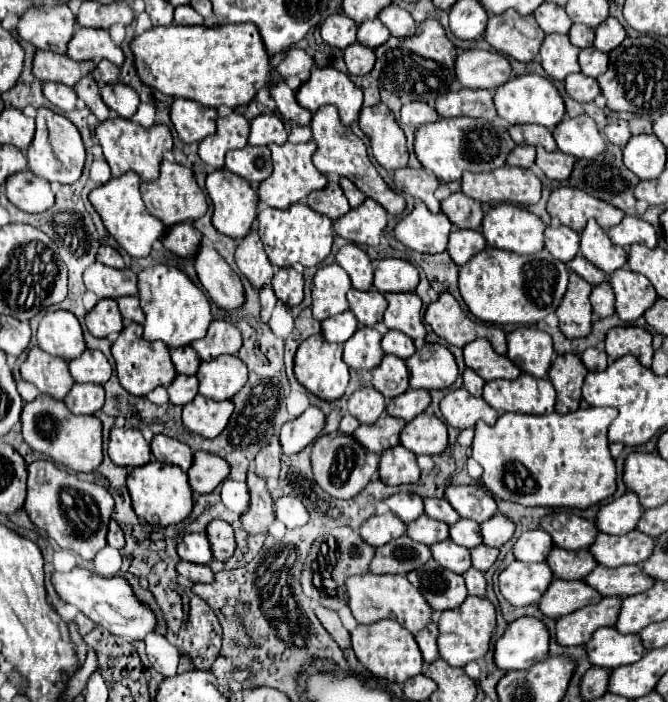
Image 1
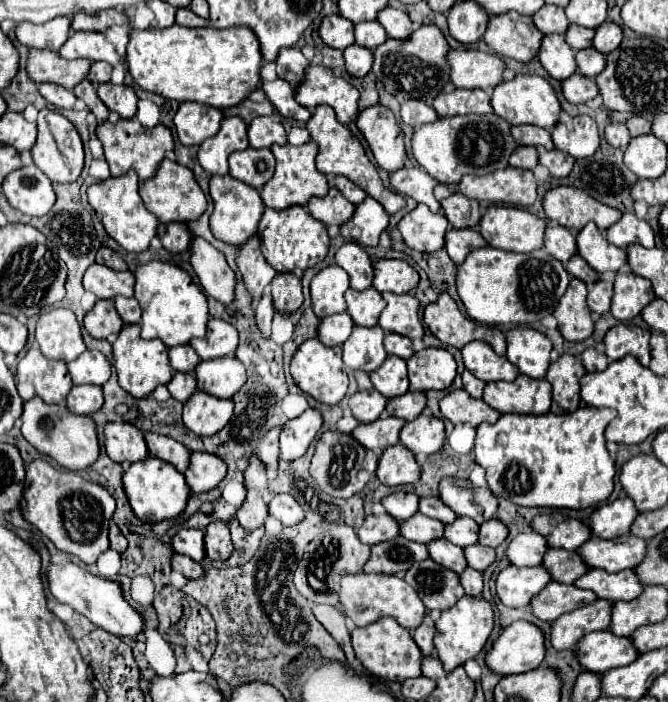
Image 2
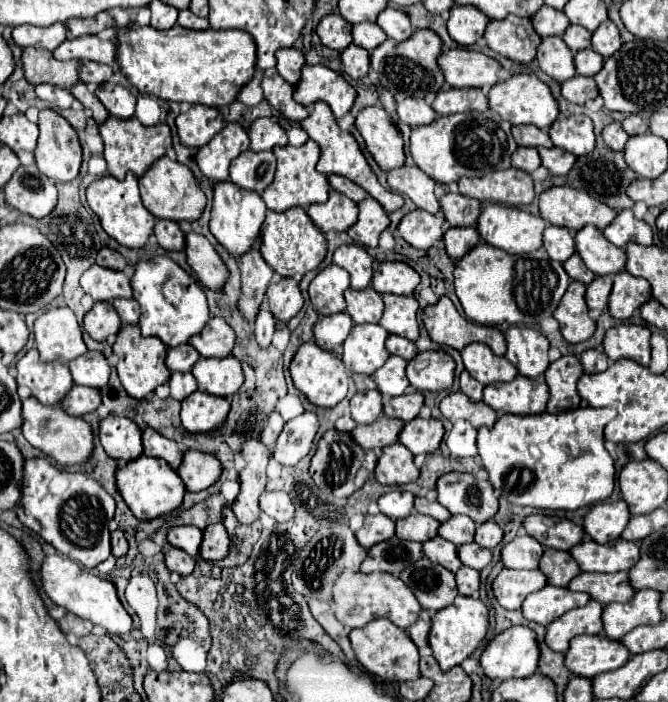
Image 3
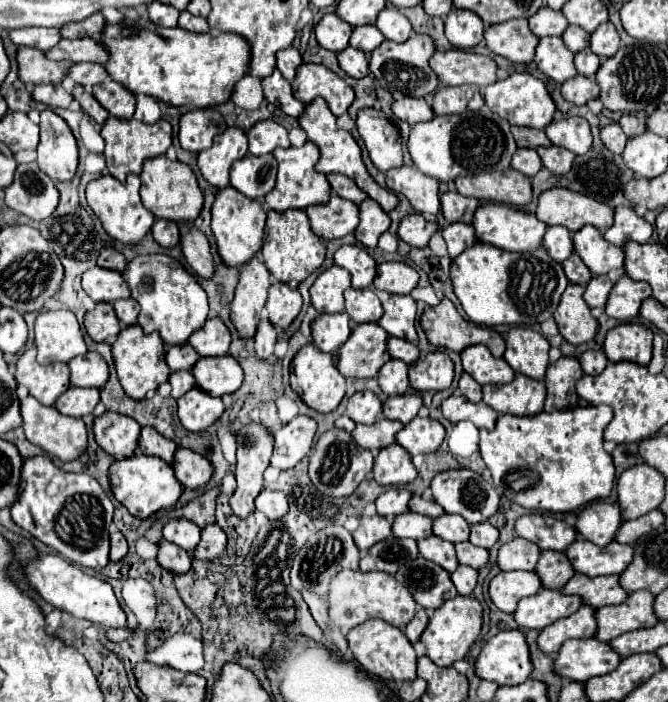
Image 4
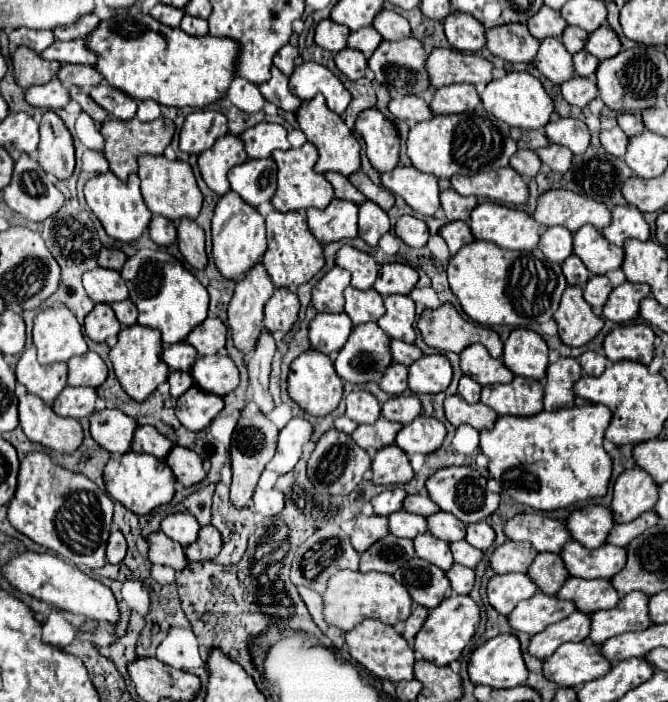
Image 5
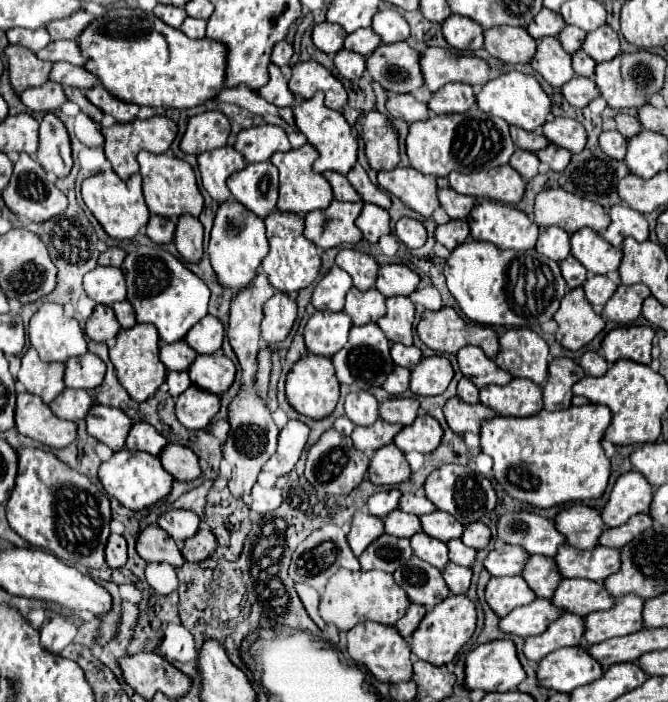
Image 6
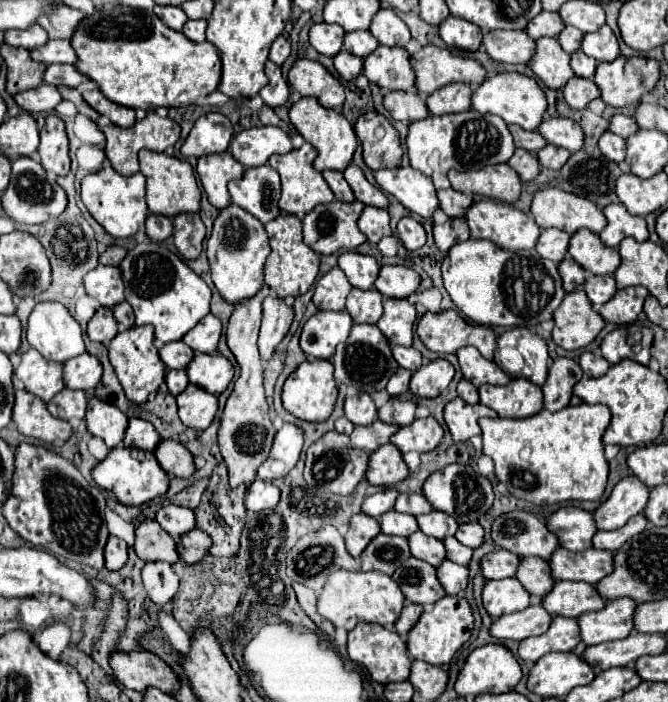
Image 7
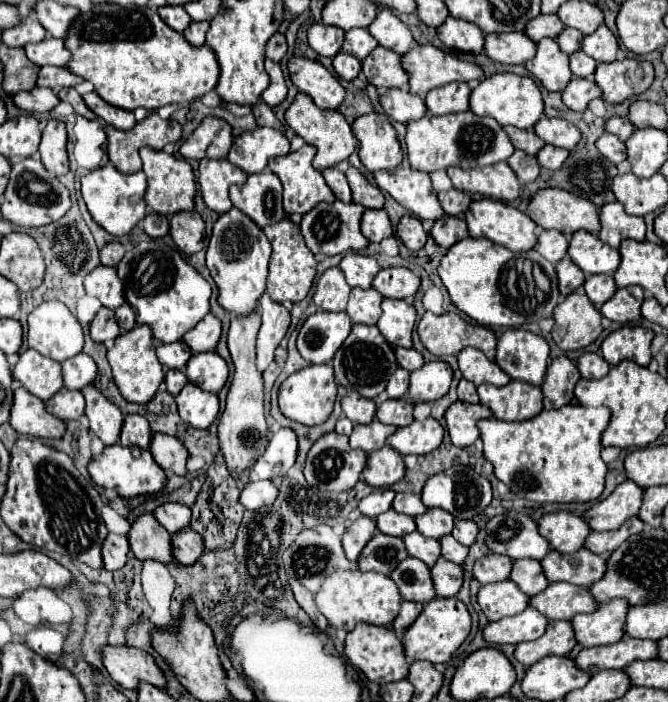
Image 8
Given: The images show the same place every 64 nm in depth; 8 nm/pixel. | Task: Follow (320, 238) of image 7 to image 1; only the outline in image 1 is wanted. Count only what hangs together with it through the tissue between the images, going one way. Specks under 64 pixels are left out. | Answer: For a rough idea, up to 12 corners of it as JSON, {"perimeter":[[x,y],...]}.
{"perimeter":[[338,182],[312,192],[306,204],[330,220],[350,210]]}

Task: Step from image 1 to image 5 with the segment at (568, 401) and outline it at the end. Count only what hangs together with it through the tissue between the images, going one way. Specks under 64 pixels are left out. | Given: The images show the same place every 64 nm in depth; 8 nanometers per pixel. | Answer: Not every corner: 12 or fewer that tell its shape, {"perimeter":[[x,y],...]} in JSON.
{"perimeter":[[576,358],[548,366],[544,410],[572,408],[574,382],[582,376]]}

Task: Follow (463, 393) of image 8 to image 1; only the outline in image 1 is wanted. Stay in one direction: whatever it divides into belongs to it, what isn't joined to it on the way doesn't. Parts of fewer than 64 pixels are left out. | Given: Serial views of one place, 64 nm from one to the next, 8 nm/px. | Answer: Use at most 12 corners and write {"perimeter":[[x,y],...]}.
{"perimeter":[[470,368],[464,370],[464,388],[482,396],[484,380]]}

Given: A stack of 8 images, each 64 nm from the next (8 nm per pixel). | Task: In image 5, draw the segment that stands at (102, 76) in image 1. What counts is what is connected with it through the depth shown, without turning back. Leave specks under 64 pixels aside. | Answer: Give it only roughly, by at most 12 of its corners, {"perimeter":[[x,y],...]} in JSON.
{"perimeter":[[60,64],[56,78],[80,88],[102,82],[94,66]]}

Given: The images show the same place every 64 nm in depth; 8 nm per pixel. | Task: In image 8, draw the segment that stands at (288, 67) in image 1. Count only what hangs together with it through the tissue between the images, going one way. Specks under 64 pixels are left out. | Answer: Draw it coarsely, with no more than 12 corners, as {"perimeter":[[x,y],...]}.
{"perimeter":[[276,34],[266,44],[266,58],[280,62],[286,54],[284,34]]}

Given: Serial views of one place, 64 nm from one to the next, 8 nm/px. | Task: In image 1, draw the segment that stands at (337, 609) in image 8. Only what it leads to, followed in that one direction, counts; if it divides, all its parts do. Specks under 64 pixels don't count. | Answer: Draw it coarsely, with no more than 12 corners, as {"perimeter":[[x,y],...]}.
{"perimeter":[[400,574],[350,576],[358,624],[392,618],[414,634],[432,608]]}

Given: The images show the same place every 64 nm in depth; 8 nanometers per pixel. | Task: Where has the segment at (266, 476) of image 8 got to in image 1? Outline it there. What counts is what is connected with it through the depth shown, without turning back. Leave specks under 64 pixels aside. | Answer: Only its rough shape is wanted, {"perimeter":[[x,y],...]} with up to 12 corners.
{"perimeter":[[310,406],[280,430],[286,456],[302,452],[324,428],[324,414]]}

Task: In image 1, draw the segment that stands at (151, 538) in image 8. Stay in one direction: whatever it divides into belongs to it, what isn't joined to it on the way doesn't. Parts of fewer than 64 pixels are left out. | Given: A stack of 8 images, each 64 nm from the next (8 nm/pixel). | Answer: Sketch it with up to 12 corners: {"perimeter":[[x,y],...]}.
{"perimeter":[[180,560],[178,574],[190,582],[210,582],[212,570],[202,564]]}

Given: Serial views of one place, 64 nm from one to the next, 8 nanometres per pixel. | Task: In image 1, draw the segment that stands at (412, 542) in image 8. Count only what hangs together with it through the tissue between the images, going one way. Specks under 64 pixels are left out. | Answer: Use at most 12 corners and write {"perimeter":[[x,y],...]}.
{"perimeter":[[452,540],[430,546],[432,558],[456,574],[472,566],[470,552]]}

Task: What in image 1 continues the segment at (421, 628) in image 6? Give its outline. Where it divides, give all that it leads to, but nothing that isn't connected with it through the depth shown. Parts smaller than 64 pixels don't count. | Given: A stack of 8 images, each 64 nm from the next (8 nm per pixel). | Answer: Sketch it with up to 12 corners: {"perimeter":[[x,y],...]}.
{"perimeter":[[490,600],[444,610],[438,652],[450,666],[484,656],[496,628]]}

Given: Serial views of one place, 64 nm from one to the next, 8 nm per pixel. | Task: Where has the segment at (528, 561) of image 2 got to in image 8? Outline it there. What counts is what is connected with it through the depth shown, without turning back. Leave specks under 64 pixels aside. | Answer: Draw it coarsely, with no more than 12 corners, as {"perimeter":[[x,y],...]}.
{"perimeter":[[488,554],[472,568],[480,586],[508,580],[512,560]]}

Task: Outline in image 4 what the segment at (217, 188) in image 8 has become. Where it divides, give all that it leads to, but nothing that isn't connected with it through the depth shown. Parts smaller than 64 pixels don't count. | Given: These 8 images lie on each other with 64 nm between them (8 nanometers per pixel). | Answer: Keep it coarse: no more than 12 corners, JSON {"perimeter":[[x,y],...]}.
{"perimeter":[[228,128],[198,154],[208,184],[228,186],[232,162],[246,154],[246,134]]}

